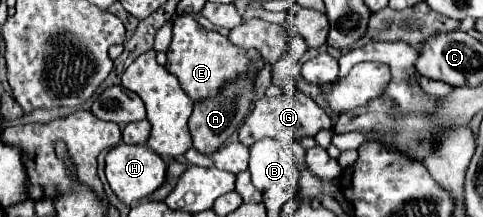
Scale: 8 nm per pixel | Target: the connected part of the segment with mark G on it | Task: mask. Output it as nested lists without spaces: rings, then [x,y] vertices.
[[[294,91],[294,95],[280,95],[280,97],[262,97],[256,101],[254,111],[244,119],[244,123],[238,129],[240,143],[246,147],[252,147],[256,141],[264,137],[278,139],[282,143],[290,143],[292,139],[304,139],[304,137],[314,137],[316,133],[332,129],[332,119],[330,115],[316,105],[308,95],[302,91]]]

